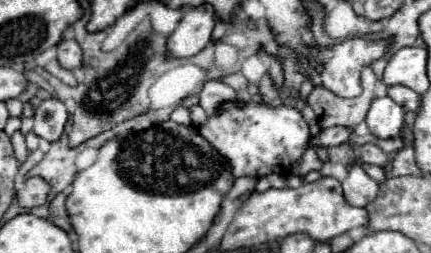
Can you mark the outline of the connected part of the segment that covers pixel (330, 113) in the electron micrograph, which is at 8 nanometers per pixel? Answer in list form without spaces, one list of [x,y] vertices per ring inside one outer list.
[[[367,65],[361,71],[361,87],[363,87],[363,93],[359,97],[353,97],[353,99],[337,97],[335,93],[329,93],[329,89],[321,89],[321,85],[317,85],[311,91],[311,95],[307,97],[307,103],[317,113],[319,127],[321,129],[335,127],[335,125],[355,127],[357,123],[361,123],[365,119],[367,111],[369,111],[371,101],[373,101],[375,83],[377,83],[375,73]]]

